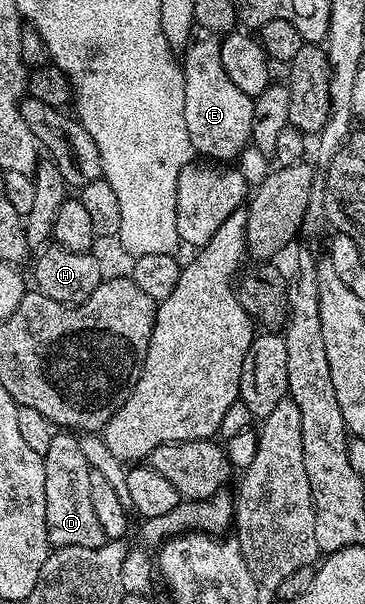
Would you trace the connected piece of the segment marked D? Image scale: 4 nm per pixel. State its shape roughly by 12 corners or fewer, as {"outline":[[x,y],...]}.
{"outline":[[58,431],[43,455],[53,549],[107,538],[81,442]]}

